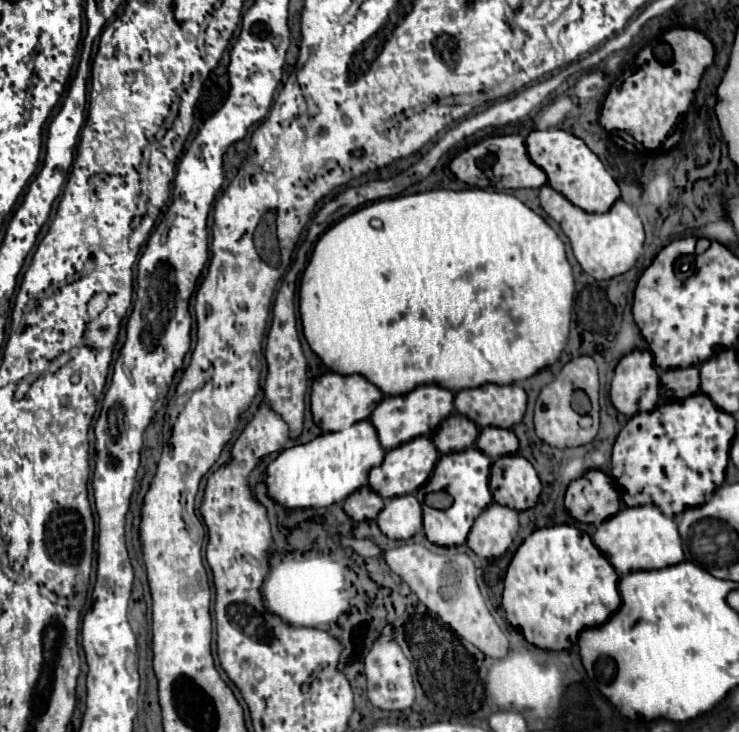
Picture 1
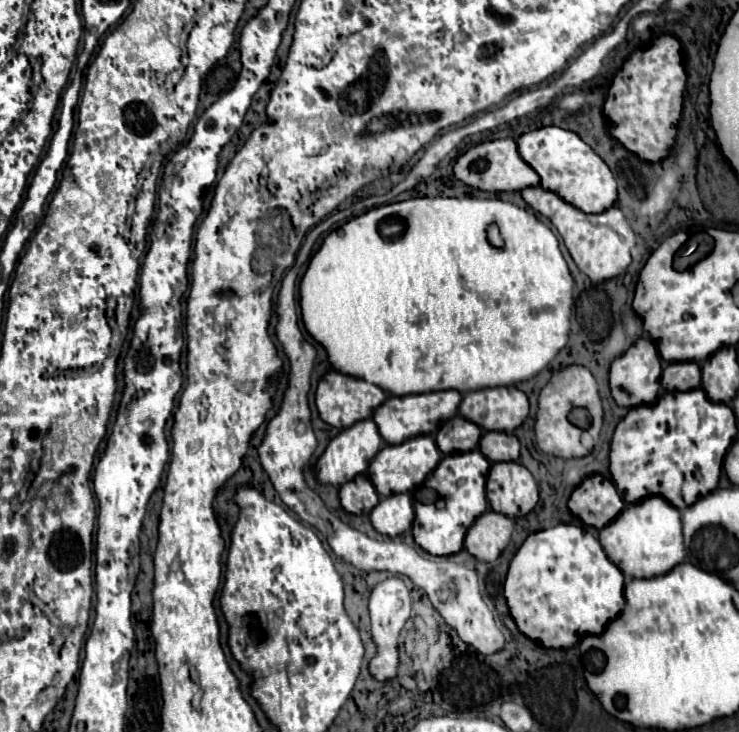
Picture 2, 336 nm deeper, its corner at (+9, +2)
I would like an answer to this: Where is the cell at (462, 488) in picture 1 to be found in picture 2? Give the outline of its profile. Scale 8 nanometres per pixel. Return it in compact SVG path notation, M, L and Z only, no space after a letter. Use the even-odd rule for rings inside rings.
M480 451L454 453L441 459L439 467L425 479L425 485L435 489L441 497L445 497L445 509L437 509L435 505L425 505L415 501L415 521L412 535L415 543L421 545L431 555L453 555L463 549L463 537L469 525L487 511L485 497L485 479L489 471L489 461L483 459Z

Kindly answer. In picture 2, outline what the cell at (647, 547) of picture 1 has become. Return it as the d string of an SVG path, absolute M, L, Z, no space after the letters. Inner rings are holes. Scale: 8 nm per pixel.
M647 497L639 503L625 507L617 519L599 531L599 543L607 551L607 557L627 577L657 577L671 571L685 559L685 545L681 533L679 511L671 507L663 497Z

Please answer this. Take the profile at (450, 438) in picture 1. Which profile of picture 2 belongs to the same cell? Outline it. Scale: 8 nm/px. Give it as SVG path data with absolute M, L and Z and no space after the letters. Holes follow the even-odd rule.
M455 415L455 419L449 419L435 437L439 451L445 455L471 451L477 447L479 439L481 439L481 429L475 423L463 419L461 415Z

